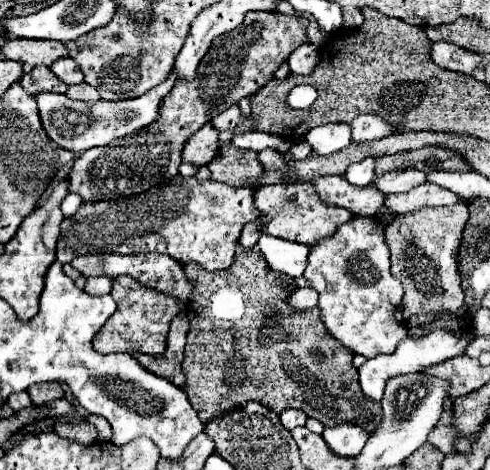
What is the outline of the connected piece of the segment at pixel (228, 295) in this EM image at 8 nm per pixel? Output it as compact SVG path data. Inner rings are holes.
M238 246L234 264L226 270L208 272L202 270L196 262L190 262L184 266L184 272L192 280L194 292L186 308L190 332L186 340L186 358L182 362L182 370L186 374L186 384L182 386L182 390L198 412L202 424L254 400L276 414L286 408L298 408L308 418L314 418L324 426L354 422L368 434L376 430L376 424L380 424L382 420L382 408L378 402L366 398L360 390L358 370L352 366L354 354L328 334L324 322L320 320L318 308L296 312L288 306L286 296L290 292L282 288L282 284L290 282L290 278L268 270L268 264L264 264L258 246L254 246L252 250ZM256 286L276 286L276 290L280 290L280 298L272 302L272 298L264 298L264 294L260 294L260 302L252 306L252 290L256 290Z

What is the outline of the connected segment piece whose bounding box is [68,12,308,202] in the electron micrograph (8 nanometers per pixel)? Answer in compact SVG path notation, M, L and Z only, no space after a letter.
M248 12L244 22L240 26L236 26L236 30L218 36L208 54L204 56L204 60L200 62L200 74L196 76L194 82L178 82L168 96L164 96L162 104L160 104L160 116L156 122L152 122L150 126L124 136L104 148L90 148L86 150L80 158L76 158L72 172L68 176L70 180L70 192L76 192L82 196L82 200L114 200L114 198L122 198L122 196L134 196L140 192L150 190L152 186L164 184L168 180L172 180L178 174L178 166L182 164L182 148L186 144L186 140L196 134L206 122L210 122L216 114L224 112L228 106L238 104L244 96L252 96L256 94L262 86L266 86L266 82L272 80L272 74L288 60L288 56L302 44L308 42L306 36L306 28L308 28L308 18L304 16L284 16L284 14L274 14L274 12Z

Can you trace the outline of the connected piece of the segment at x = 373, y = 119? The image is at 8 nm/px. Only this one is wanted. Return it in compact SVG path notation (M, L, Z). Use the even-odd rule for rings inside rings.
M374 114L356 116L352 120L350 128L352 128L352 144L362 144L368 140L378 140L378 138L394 134L392 126L388 126L382 118L374 116Z

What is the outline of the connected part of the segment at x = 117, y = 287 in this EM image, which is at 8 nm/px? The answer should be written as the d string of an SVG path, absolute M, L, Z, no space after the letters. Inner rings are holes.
M130 276L114 278L110 296L116 300L116 312L94 336L94 342L92 342L94 350L100 354L110 354L110 352L144 352L152 356L164 354L170 322L182 310L180 302L156 290L144 288Z

